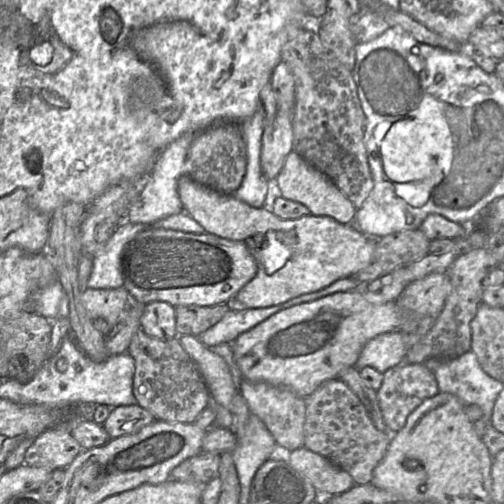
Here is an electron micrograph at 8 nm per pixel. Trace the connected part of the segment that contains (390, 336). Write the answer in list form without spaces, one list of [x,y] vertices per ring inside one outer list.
[[[400,331],[387,332],[369,340],[363,347],[355,368],[370,366],[381,372],[403,363],[408,348]]]

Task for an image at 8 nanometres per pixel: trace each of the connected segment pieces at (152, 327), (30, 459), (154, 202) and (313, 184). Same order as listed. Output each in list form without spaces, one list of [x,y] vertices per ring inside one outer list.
[[[160,301],[146,304],[140,319],[140,329],[147,336],[161,340],[178,337],[175,307]]]
[[[67,428],[49,429],[35,438],[25,453],[24,464],[50,470],[64,469],[83,451]]]
[[[187,132],[161,151],[154,162],[150,174],[140,186],[139,195],[127,211],[126,222],[151,225],[168,216],[184,212],[177,192],[177,183],[179,178],[185,175],[185,156],[194,135],[195,132]]]
[[[292,150],[276,177],[280,196],[305,205],[314,216],[329,216],[341,224],[348,224],[357,209],[348,197],[319,169]]]

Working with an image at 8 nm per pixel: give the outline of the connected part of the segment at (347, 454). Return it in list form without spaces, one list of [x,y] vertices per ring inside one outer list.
[[[340,378],[322,383],[312,394],[304,398],[306,413],[304,422],[304,446],[332,461],[348,472],[356,485],[370,484],[373,471],[385,456],[391,433],[378,430],[357,395]]]

